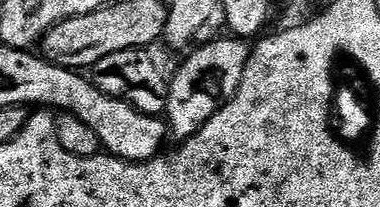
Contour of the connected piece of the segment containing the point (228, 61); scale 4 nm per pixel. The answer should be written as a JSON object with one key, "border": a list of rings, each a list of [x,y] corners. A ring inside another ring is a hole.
{"border":[[[237,36],[225,37],[218,38],[215,42],[206,42],[203,46],[195,45],[189,51],[191,54],[179,64],[178,71],[169,75],[164,121],[169,133],[173,137],[175,134],[178,140],[188,140],[196,132],[200,132],[200,128],[204,128],[204,124],[208,124],[208,120],[218,114],[221,106],[226,106],[234,99],[244,80],[251,43]]]}

